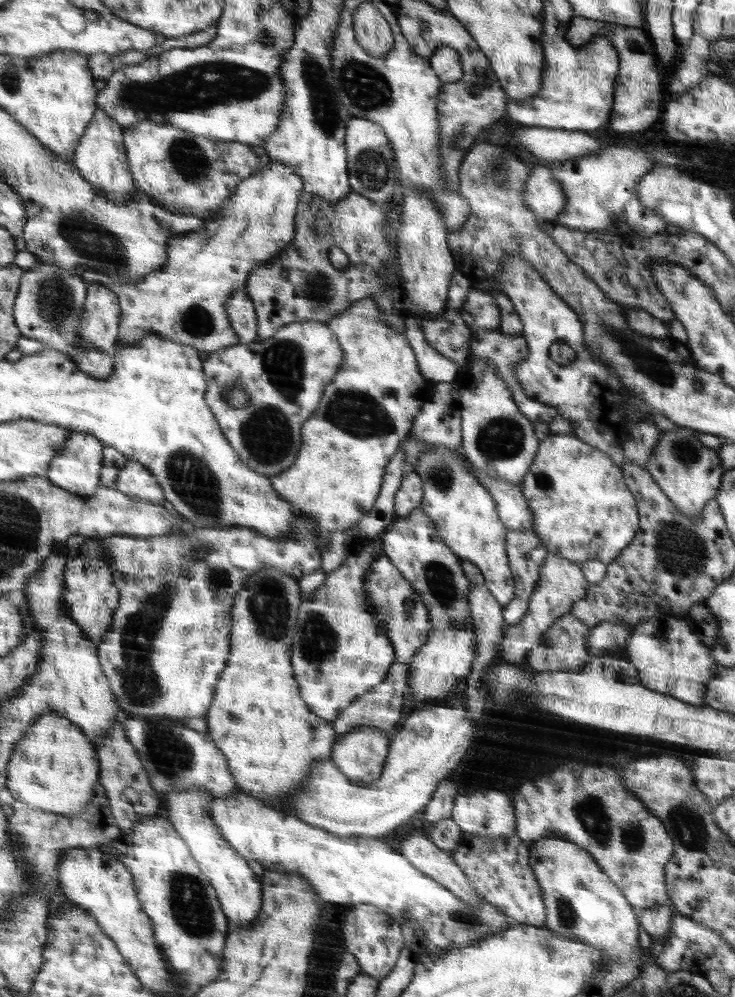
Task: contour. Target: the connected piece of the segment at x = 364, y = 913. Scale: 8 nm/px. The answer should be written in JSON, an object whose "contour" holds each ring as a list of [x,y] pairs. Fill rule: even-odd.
{"contour":[[[358,904],[350,908],[350,914],[344,920],[344,943],[349,954],[356,957],[361,973],[382,981],[399,962],[399,956],[406,947],[402,928],[384,909],[372,905]]]}

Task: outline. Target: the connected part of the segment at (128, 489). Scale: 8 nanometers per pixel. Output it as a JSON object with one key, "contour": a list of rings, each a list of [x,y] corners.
{"contour":[[[132,460],[118,478],[118,488],[133,498],[144,498],[162,504],[167,495],[160,479],[142,462]]]}

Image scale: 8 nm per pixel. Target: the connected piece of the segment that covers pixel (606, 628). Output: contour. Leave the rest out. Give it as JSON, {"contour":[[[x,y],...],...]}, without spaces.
{"contour":[[[602,622],[588,633],[588,648],[590,657],[598,657],[612,652],[615,648],[627,648],[628,635],[632,634],[633,627],[624,624]]]}

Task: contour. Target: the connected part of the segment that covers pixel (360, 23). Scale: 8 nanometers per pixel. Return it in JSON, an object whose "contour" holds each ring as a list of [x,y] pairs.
{"contour":[[[370,3],[361,4],[354,13],[355,36],[372,56],[384,57],[392,48],[394,38],[382,14]]]}

